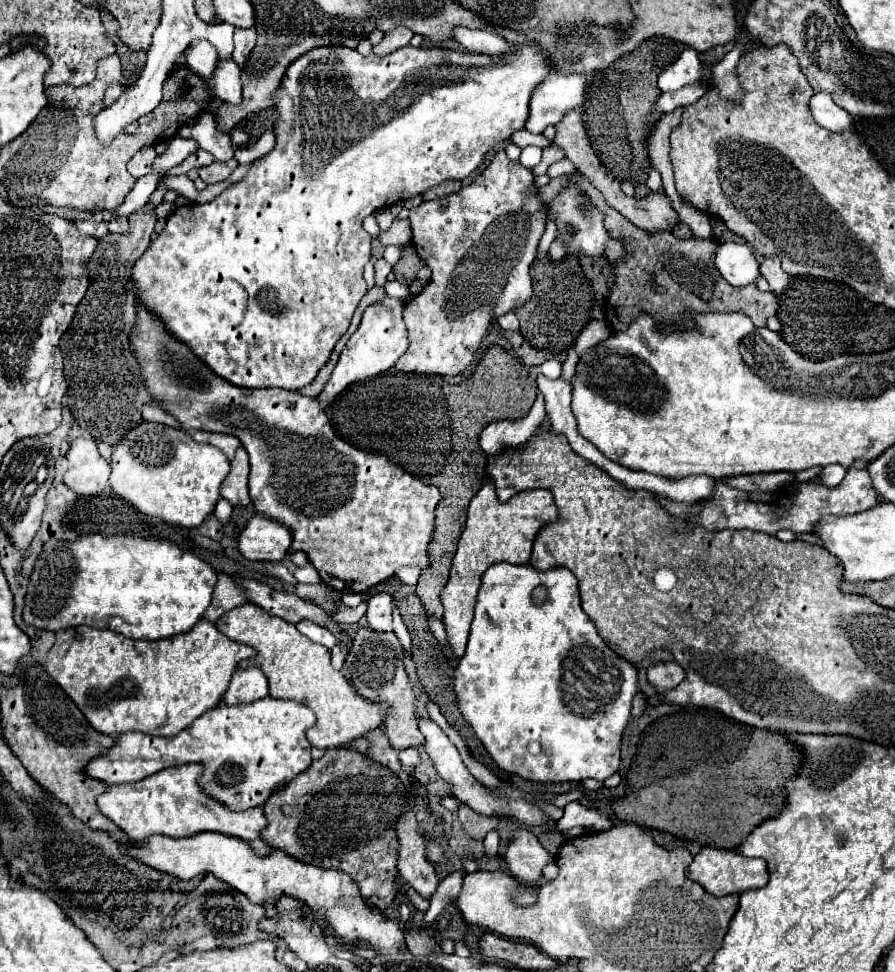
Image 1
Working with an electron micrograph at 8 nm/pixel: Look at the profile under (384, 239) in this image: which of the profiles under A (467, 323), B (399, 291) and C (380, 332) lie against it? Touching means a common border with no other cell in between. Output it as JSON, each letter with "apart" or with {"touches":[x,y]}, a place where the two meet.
{"A":{"touches":[411,230]},"B":"apart","C":"apart"}

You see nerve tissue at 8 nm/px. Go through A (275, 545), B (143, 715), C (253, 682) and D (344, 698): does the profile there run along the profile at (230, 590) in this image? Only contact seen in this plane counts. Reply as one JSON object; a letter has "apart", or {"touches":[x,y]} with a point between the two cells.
{"A":"apart","B":{"touches":[209,620]},"C":"apart","D":{"touches":[231,609]}}

